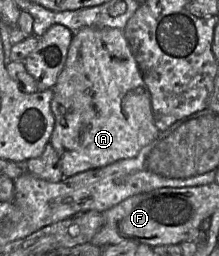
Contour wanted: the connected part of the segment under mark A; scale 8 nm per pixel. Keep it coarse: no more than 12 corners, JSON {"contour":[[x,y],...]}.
{"contour":[[121,29],[74,33],[52,90],[63,177],[160,133]]}

